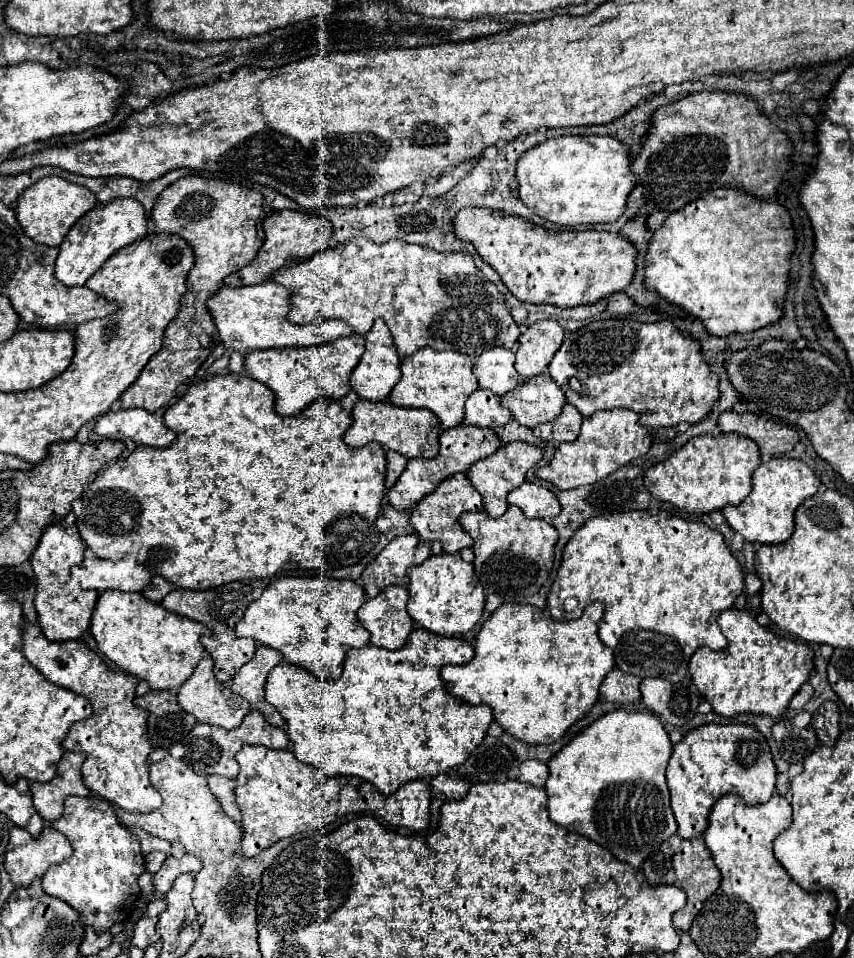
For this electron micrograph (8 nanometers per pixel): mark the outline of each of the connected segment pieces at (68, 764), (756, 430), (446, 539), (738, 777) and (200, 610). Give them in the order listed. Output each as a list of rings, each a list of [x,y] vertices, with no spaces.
[[[65,750],[57,766],[57,774],[51,782],[31,782],[33,804],[43,820],[57,820],[63,814],[63,800],[67,796],[89,794],[81,780],[81,764],[85,762],[85,756],[87,754],[83,752]]]
[[[727,410],[719,416],[717,426],[723,434],[733,432],[751,438],[759,446],[759,452],[767,456],[783,456],[799,442],[797,428],[789,428],[775,420],[765,420],[753,412],[735,414]]]
[[[455,474],[455,476],[445,478],[431,494],[427,494],[425,498],[419,500],[419,504],[411,512],[411,524],[421,542],[437,540],[443,544],[443,550],[451,554],[451,552],[459,552],[463,548],[473,546],[471,536],[459,526],[457,520],[463,512],[479,512],[479,510],[483,510],[481,494],[475,492],[475,488],[471,486],[471,482],[467,480],[465,474]]]
[[[703,724],[691,730],[679,744],[673,746],[673,754],[667,766],[667,784],[671,792],[671,808],[679,824],[677,834],[681,838],[697,838],[705,832],[707,816],[713,804],[723,794],[729,794],[729,792],[739,794],[749,806],[763,804],[775,794],[775,766],[771,760],[769,744],[759,730],[745,724]]]
[[[237,580],[237,582],[221,584],[221,586],[211,588],[211,590],[183,590],[183,588],[177,588],[177,590],[169,592],[163,598],[161,604],[169,612],[175,612],[175,614],[181,614],[181,616],[189,616],[193,620],[203,622],[213,632],[211,636],[201,637],[200,641],[205,646],[205,650],[211,654],[213,662],[215,662],[215,668],[213,668],[215,678],[219,682],[227,682],[255,654],[255,640],[251,640],[251,638],[237,638],[235,636],[235,626],[243,618],[243,612],[247,610],[247,606],[251,602],[253,602],[251,586],[247,586],[247,584],[243,584],[243,582]]]

